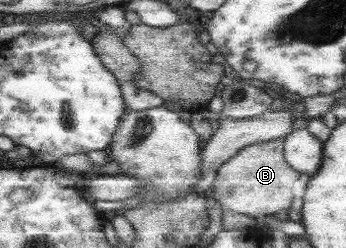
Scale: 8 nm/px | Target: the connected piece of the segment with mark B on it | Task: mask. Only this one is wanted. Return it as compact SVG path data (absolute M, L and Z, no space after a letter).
M282 138L251 144L242 147L219 168L213 197L225 210L262 219L265 215L288 210L293 199L291 185L298 175L298 171L284 160Z

